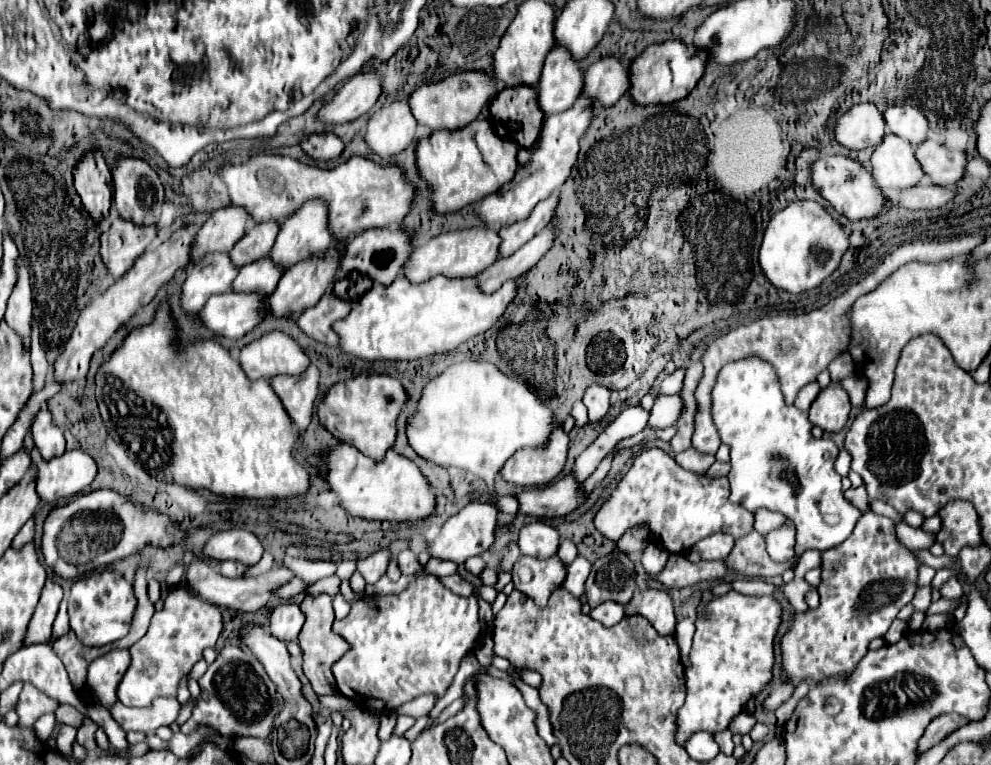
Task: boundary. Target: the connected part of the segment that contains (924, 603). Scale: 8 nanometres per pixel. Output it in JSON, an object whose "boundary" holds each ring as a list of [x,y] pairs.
{"boundary":[[[919,587],[917,593],[913,595],[911,603],[915,605],[917,611],[925,611],[929,607],[929,603],[931,603],[931,587]]]}

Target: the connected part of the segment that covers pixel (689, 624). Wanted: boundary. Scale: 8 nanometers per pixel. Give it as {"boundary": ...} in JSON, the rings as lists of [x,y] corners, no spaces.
{"boundary":[[[683,619],[683,621],[677,623],[675,637],[677,637],[677,645],[681,649],[681,655],[689,655],[693,633],[695,633],[695,623],[691,619]]]}

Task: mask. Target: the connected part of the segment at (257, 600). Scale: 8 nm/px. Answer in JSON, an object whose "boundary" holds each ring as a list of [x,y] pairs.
{"boundary":[[[193,561],[187,567],[185,573],[185,581],[187,587],[201,599],[219,605],[219,607],[231,607],[231,609],[239,609],[239,611],[257,611],[263,609],[267,603],[271,603],[271,589],[287,583],[293,577],[293,571],[287,567],[273,567],[271,571],[267,571],[265,575],[259,577],[251,577],[251,579],[227,579],[223,575],[219,575],[219,571],[203,561]]]}

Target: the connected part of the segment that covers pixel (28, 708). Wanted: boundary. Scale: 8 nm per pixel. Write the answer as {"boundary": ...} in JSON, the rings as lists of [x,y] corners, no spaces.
{"boundary":[[[23,689],[16,705],[16,713],[19,717],[18,724],[22,727],[34,729],[34,723],[39,715],[48,713],[48,709],[57,709],[59,702],[45,693],[39,693],[37,689]]]}

